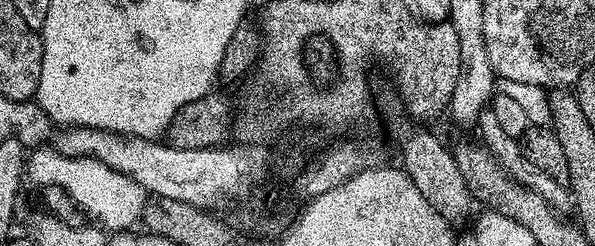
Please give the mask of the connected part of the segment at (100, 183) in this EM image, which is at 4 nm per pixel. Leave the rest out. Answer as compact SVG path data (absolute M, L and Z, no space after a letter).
M36 146L27 157L26 176L44 188L62 186L62 190L74 198L81 213L105 230L135 229L144 215L146 193L142 185L94 158L63 156L55 147Z

